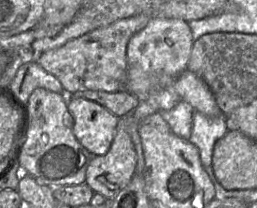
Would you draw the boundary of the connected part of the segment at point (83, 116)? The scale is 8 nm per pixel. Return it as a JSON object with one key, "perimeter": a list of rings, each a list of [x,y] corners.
{"perimeter":[[[67,96],[67,108],[73,118],[72,130],[93,156],[108,152],[118,127],[118,118],[102,105],[84,98]]]}

